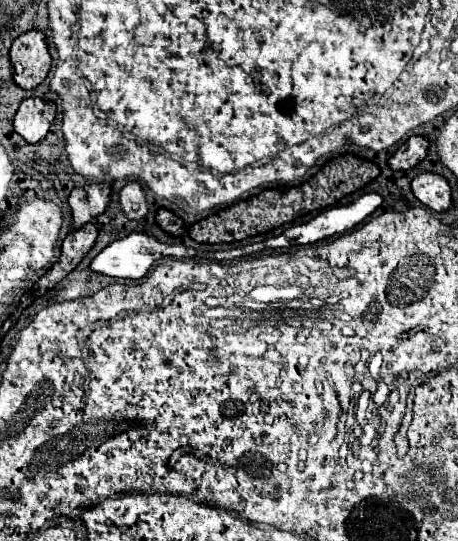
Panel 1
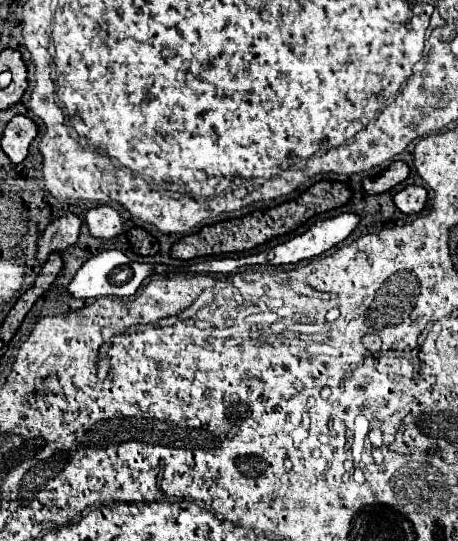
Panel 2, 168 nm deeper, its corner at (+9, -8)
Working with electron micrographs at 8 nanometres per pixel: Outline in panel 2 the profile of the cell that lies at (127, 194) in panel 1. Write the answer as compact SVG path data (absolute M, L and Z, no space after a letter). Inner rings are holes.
M98 205L90 209L84 217L88 231L92 237L98 239L112 239L122 231L122 217L108 205Z

